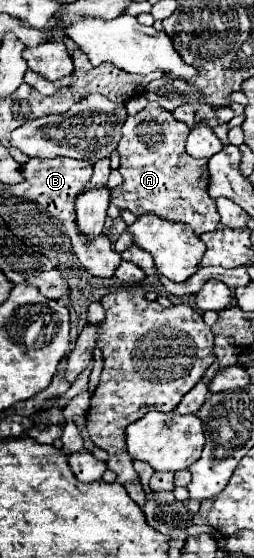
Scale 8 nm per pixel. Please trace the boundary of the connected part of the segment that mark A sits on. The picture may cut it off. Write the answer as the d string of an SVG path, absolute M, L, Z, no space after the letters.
M148 103L140 113L126 119L122 125L122 139L118 143L120 153L120 175L124 183L112 189L112 205L118 209L128 209L134 215L140 213L166 213L170 221L182 221L192 225L196 235L206 231L216 231L220 217L216 213L216 199L208 195L208 159L194 159L186 153L186 137L188 125L174 119L174 115L162 109L158 103Z

